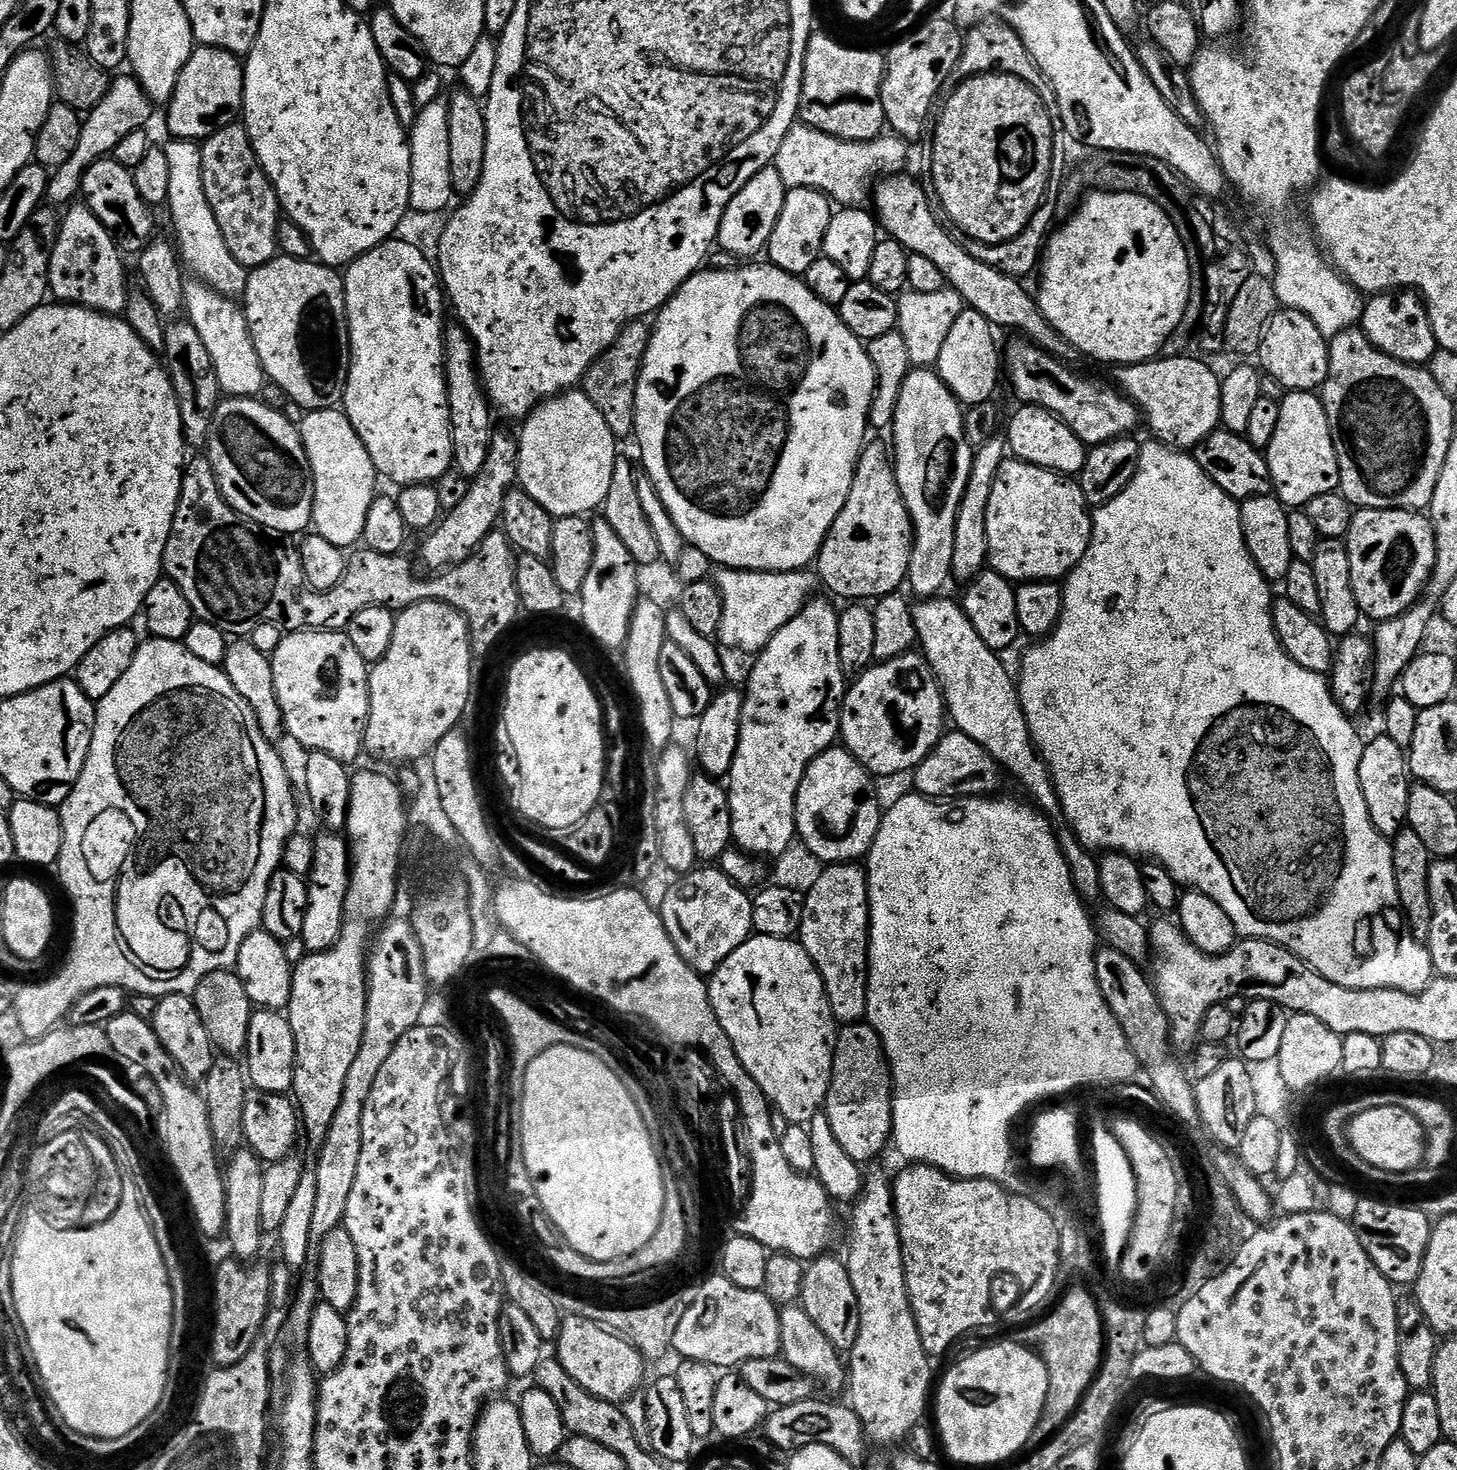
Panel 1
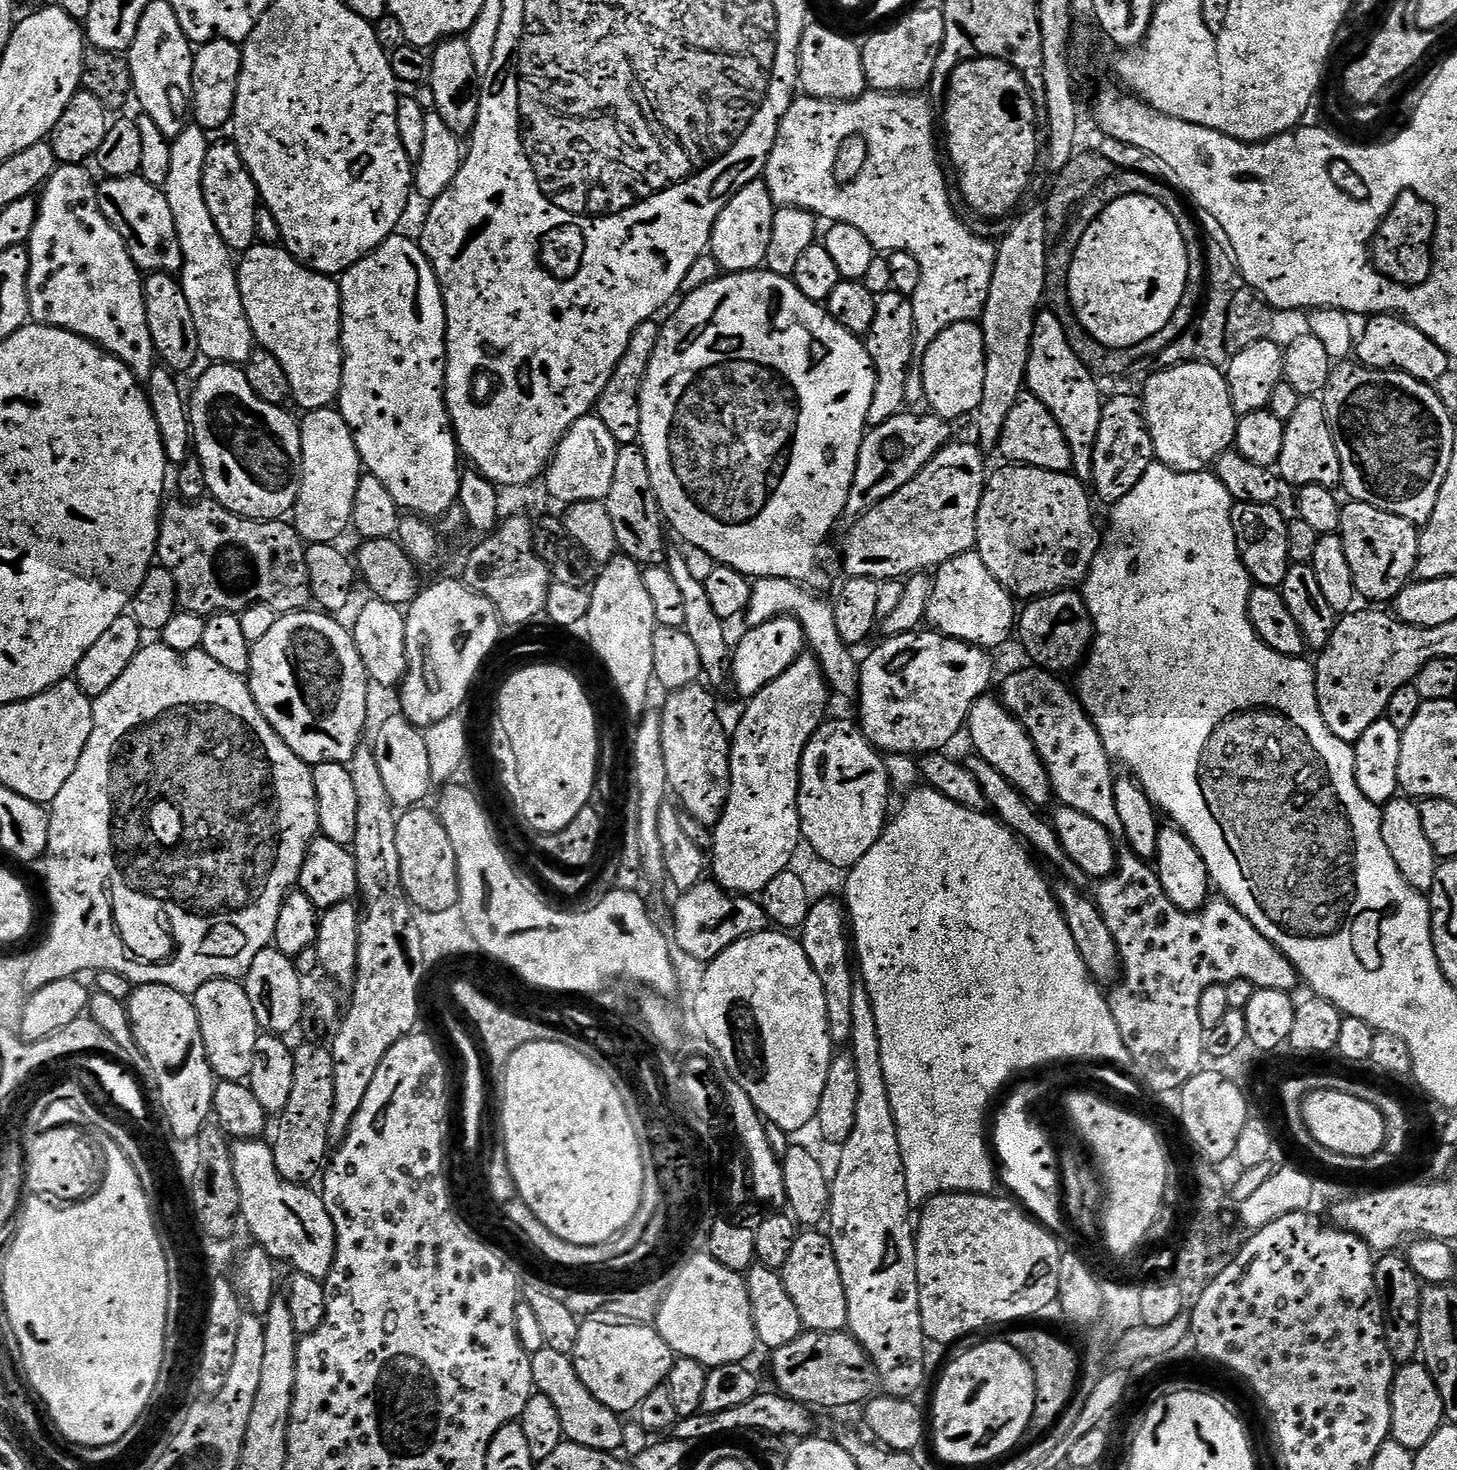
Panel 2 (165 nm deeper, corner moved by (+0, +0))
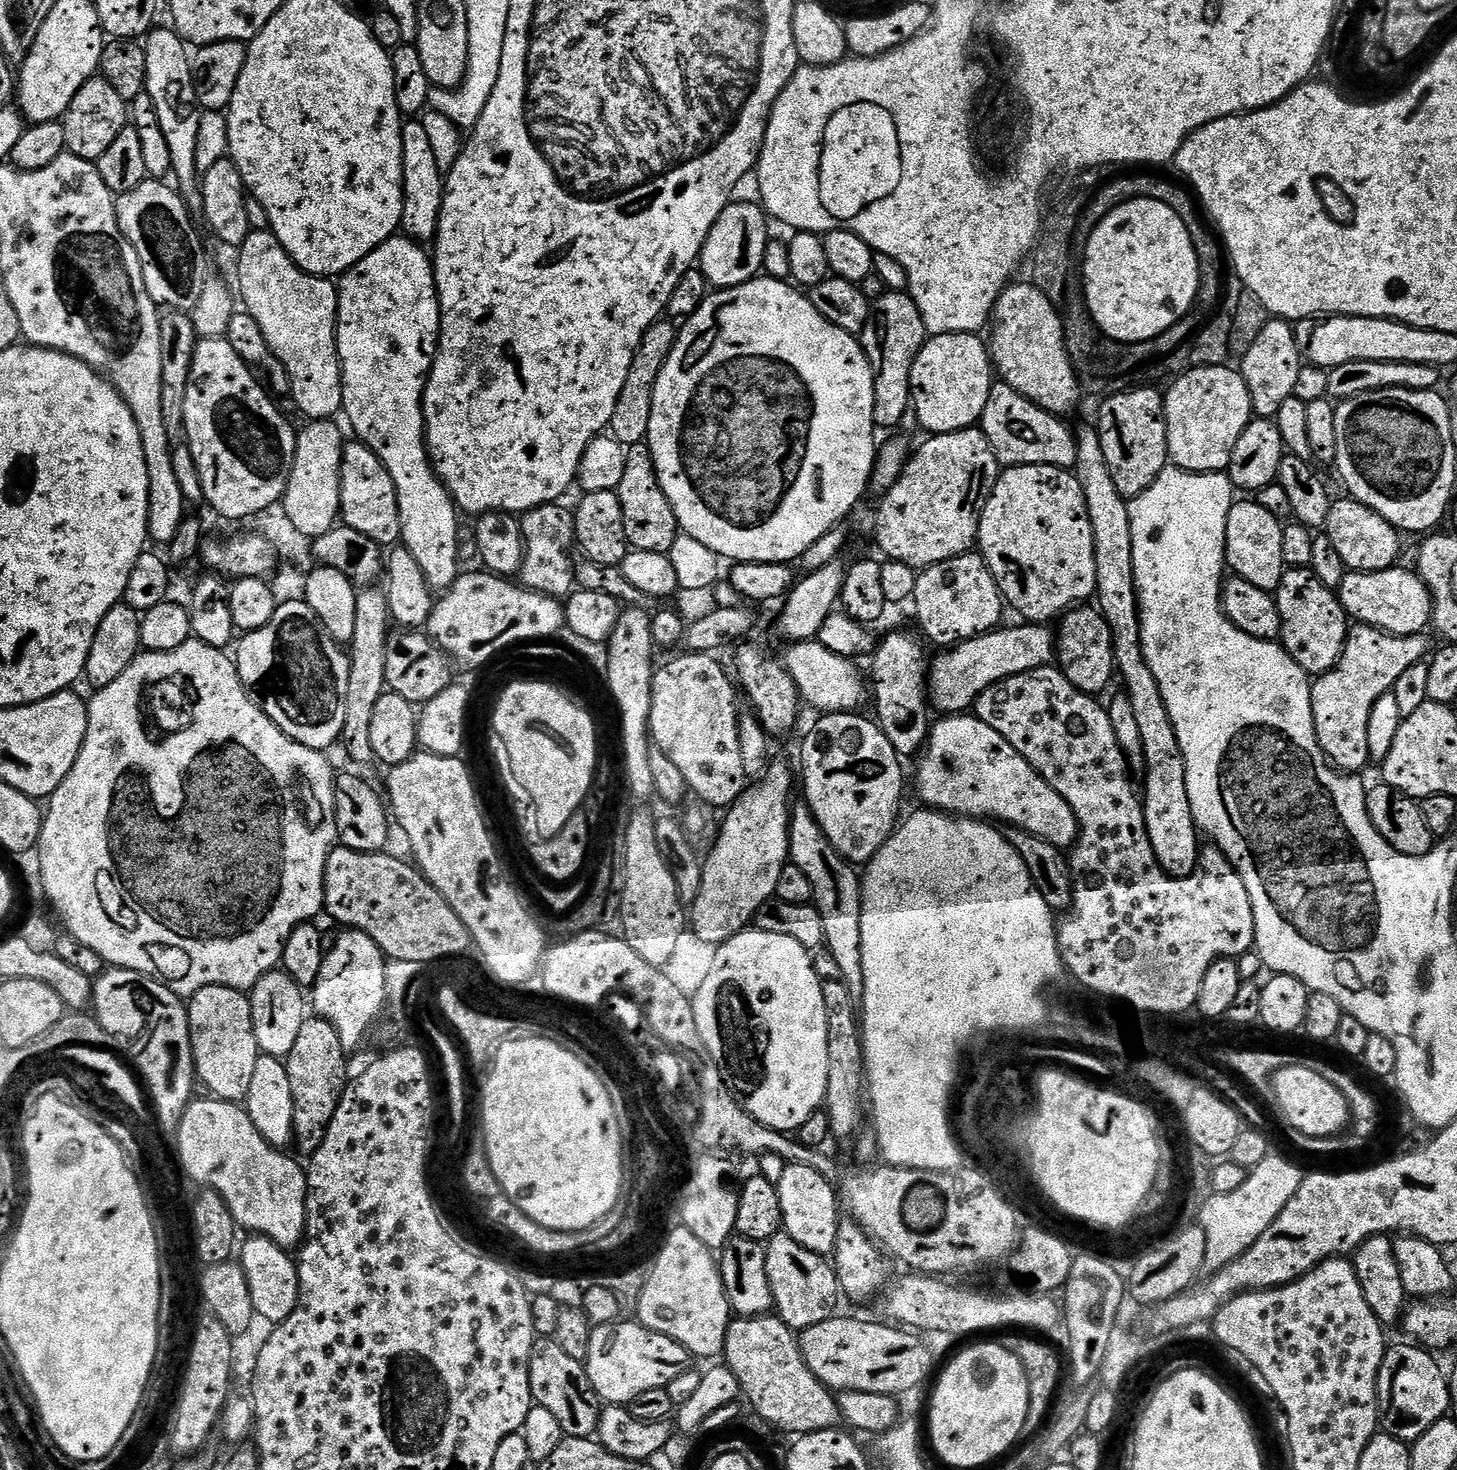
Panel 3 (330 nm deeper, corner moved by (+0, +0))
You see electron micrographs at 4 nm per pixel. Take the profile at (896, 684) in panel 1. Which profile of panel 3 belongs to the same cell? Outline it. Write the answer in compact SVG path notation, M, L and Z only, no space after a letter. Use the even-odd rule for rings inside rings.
M1020 622L1017 628L997 627L990 632L975 636L972 640L962 640L951 650L944 650L936 661L931 661L926 672L926 696L931 707L940 714L964 714L975 705L976 700L990 686L1014 674L1029 672L1035 668L1051 665L1056 659L1056 638L1051 627L1031 622Z

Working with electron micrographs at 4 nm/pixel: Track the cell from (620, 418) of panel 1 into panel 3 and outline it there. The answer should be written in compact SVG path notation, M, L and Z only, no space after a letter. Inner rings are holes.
M668 318L657 320L650 326L650 330L646 330L634 354L634 362L630 362L630 374L626 374L622 394L618 394L618 402L614 406L610 435L620 444L631 446L647 441L650 430L650 410L654 406L654 386L658 382L658 374L662 374L662 366L666 366L666 358L670 358L674 350L677 335L677 325L672 325Z

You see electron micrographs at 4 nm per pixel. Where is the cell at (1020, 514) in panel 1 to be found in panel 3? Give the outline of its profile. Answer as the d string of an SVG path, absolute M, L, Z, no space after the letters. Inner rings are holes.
M1049 464L1005 467L986 506L980 509L978 552L984 557L990 574L994 574L994 582L1000 587L1000 595L1007 607L1011 611L1013 608L1025 621L1047 625L1068 609L1083 605L1096 595L1094 530L1090 526L1082 486L1067 468L1055 468Z

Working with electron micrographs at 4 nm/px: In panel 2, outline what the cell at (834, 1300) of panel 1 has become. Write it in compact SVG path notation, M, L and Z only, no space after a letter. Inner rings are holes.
M804 1230L797 1235L782 1275L786 1294L790 1294L807 1331L842 1332L847 1329L846 1286L842 1286L842 1274L838 1274L838 1258L834 1258L834 1246L823 1231Z

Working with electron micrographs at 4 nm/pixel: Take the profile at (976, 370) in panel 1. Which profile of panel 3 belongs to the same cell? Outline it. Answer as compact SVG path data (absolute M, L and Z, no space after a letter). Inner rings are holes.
M955 332L942 334L925 340L918 358L914 358L914 366L910 374L912 387L911 411L916 412L925 433L939 434L941 432L961 432L981 423L986 402L990 398L990 390L994 383L994 365L987 343L980 341L979 335L971 332Z

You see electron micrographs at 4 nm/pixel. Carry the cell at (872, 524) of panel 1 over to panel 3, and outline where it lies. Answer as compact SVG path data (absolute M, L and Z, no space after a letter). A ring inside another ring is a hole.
M979 427L964 428L961 432L941 432L932 434L927 437L928 441L921 446L920 449L915 449L914 455L909 459L907 466L904 468L904 473L898 478L898 482L890 489L883 493L880 504L880 509L876 512L876 544L885 553L887 559L894 562L902 562L906 566L923 570L929 568L931 564L938 562L946 562L950 558L959 556L966 552L971 552L977 547L978 537L980 534L980 509L986 506L986 502L990 498L990 494L994 490L996 480L1000 477L1002 465L996 456L992 453L990 442L984 437L983 431Z

